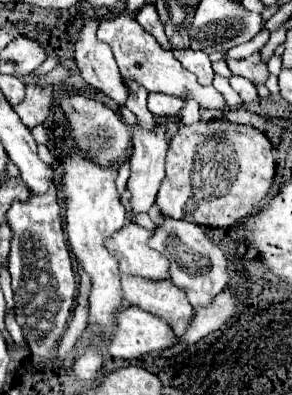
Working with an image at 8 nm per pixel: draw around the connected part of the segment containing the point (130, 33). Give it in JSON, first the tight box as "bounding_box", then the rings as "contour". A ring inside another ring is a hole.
{"bounding_box":[96,16,226,116],"contour":[[[118,16],[114,20],[106,20],[100,24],[98,32],[96,32],[98,40],[108,44],[114,52],[116,64],[122,72],[124,78],[134,80],[136,84],[144,86],[148,92],[162,92],[162,94],[170,94],[170,96],[178,96],[182,100],[192,98],[200,104],[200,110],[214,110],[218,112],[218,116],[224,114],[226,110],[226,100],[224,96],[214,88],[214,86],[202,86],[196,76],[192,72],[188,72],[170,50],[162,50],[160,44],[146,34],[146,30],[134,20],[124,16]]]}

